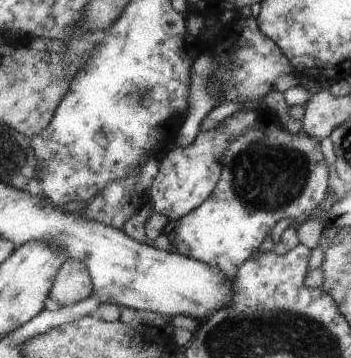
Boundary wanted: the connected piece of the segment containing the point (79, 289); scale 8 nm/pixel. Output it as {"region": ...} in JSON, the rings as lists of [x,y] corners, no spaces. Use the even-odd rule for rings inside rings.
{"region":[[[68,258],[56,276],[51,298],[63,306],[71,306],[87,300],[94,291],[95,283],[86,262]]]}

